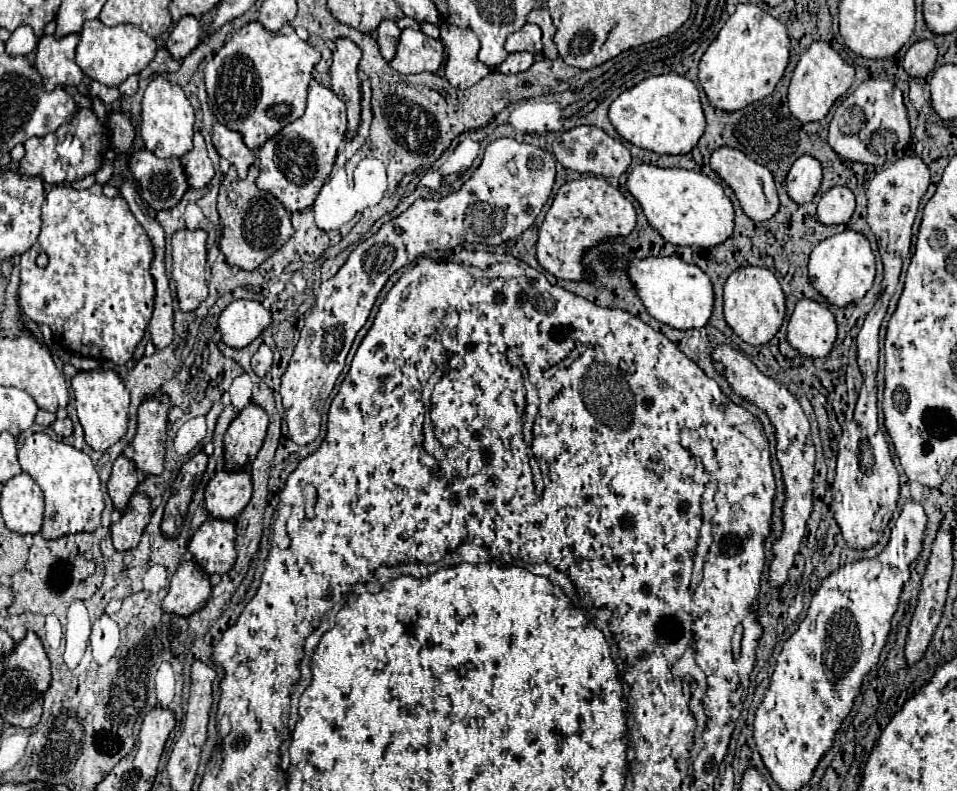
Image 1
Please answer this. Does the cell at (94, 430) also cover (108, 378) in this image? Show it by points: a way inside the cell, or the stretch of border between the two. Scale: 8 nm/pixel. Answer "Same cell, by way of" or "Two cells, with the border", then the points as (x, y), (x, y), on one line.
Same cell, by way of (101, 402)

